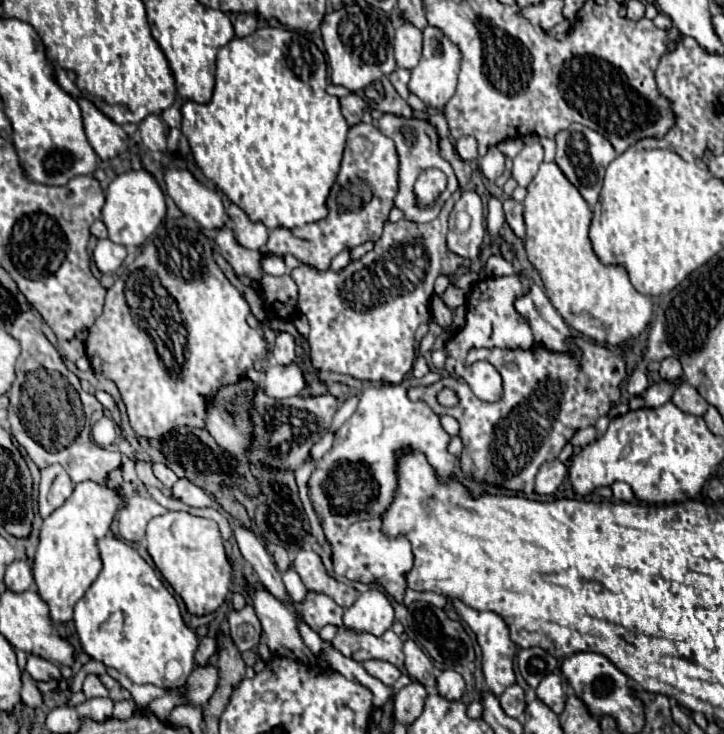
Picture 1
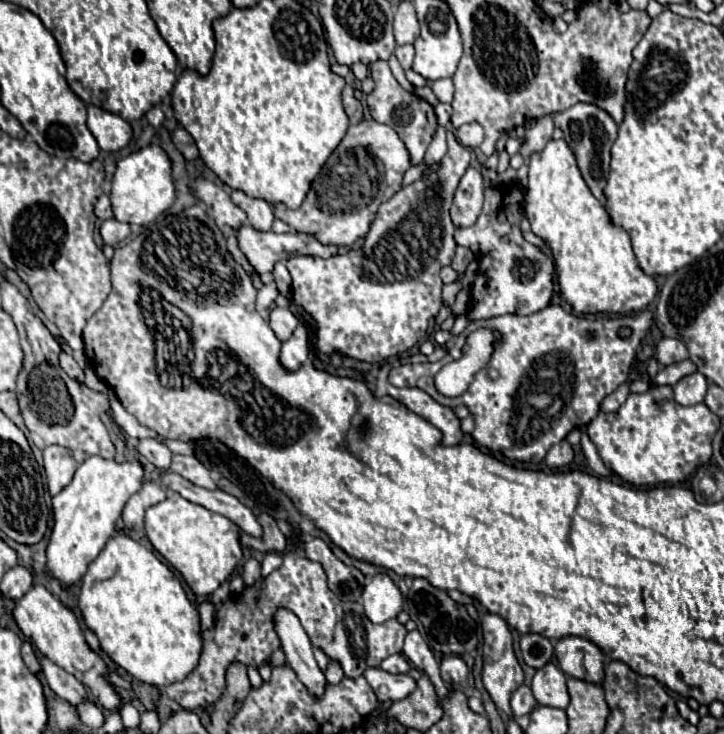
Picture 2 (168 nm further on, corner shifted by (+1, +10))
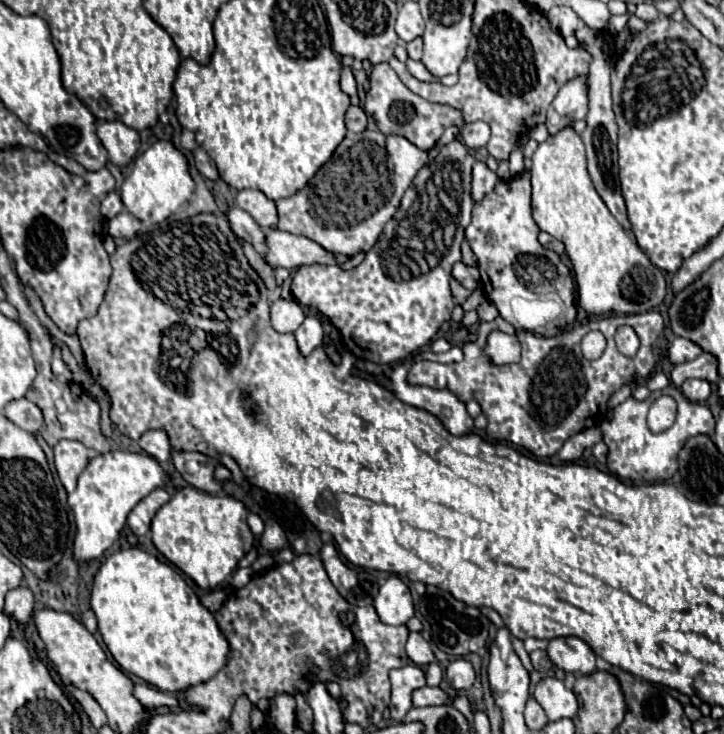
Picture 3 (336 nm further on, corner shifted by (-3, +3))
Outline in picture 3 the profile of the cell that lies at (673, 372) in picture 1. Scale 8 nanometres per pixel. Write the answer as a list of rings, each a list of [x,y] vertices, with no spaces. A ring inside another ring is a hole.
[[[675,338],[669,346],[671,364],[683,364],[683,362],[695,360],[699,354],[701,354],[701,348],[697,348],[697,344],[693,344],[685,338]]]

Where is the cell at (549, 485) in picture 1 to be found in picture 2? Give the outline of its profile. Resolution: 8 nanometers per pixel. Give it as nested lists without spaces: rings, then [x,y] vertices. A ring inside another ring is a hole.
[[[561,441],[557,445],[553,445],[545,457],[545,463],[551,467],[551,469],[559,469],[559,467],[565,467],[569,465],[573,459],[573,449],[567,441]]]

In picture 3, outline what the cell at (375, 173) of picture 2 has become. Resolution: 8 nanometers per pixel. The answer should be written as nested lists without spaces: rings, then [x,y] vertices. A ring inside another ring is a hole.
[[[369,130],[361,134],[349,132],[331,160],[319,168],[309,186],[293,196],[291,210],[287,210],[287,222],[285,200],[277,202],[277,228],[297,236],[307,236],[335,254],[351,256],[361,250],[367,252],[377,242],[383,226],[397,212],[405,190],[411,186],[415,174],[425,166],[425,162],[427,152],[419,150],[403,136],[383,136],[381,132]]]

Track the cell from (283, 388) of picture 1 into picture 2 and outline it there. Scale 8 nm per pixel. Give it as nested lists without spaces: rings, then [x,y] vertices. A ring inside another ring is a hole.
[[[299,323],[297,329],[293,331],[293,335],[289,337],[289,341],[283,343],[281,365],[289,371],[295,371],[301,367],[301,363],[307,357],[309,357],[309,335],[307,335],[307,327],[303,323]]]

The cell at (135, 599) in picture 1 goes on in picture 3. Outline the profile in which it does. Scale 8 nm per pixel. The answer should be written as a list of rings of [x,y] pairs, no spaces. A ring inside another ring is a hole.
[[[139,548],[113,552],[99,566],[91,588],[91,610],[97,616],[99,632],[115,662],[125,672],[143,678],[161,692],[175,694],[193,684],[201,684],[213,678],[227,662],[229,644],[221,630],[217,632],[213,614],[199,602],[197,594],[187,586],[177,570]]]

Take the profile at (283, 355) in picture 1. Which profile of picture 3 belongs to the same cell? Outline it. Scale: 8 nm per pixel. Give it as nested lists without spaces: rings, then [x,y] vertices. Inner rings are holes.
[[[275,300],[271,304],[271,326],[279,334],[293,334],[305,320],[303,308],[295,300]]]

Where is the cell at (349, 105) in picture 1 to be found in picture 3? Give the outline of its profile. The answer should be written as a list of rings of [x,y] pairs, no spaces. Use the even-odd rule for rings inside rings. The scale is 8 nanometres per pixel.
[[[351,106],[345,114],[345,124],[351,132],[363,132],[367,128],[367,114],[361,106]]]

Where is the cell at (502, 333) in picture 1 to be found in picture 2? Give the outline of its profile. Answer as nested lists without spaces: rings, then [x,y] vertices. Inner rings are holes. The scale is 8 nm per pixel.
[[[503,183],[485,191],[485,205],[475,225],[455,229],[457,245],[467,245],[479,261],[477,277],[471,287],[471,319],[489,319],[507,313],[531,315],[549,305],[553,295],[551,277],[555,275],[555,265],[553,259],[547,257],[539,247],[523,239],[519,229],[523,219],[523,189],[517,183]],[[519,299],[525,299],[527,307],[517,311]]]

